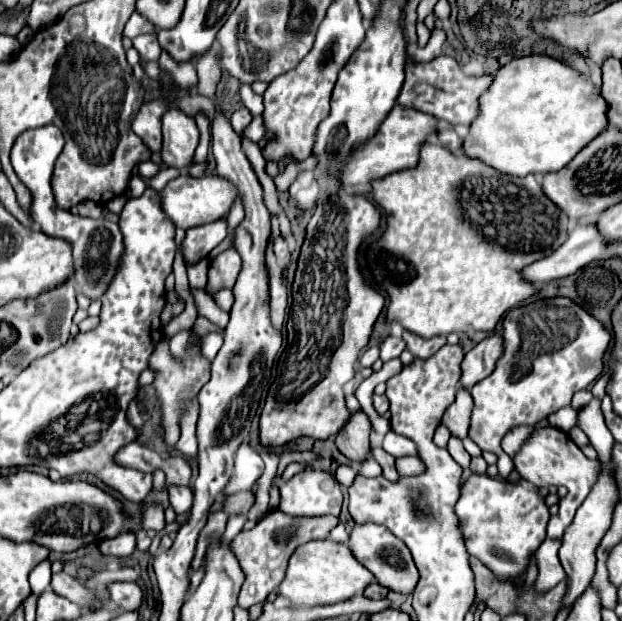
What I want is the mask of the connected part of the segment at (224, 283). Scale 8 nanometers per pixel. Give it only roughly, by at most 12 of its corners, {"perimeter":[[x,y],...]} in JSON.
{"perimeter":[[226,250],[210,262],[206,292],[232,288],[240,254]]}

